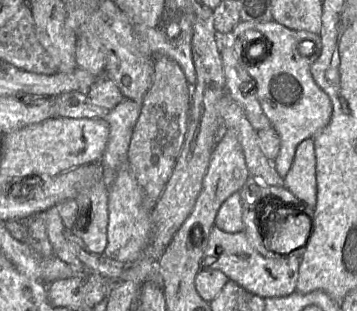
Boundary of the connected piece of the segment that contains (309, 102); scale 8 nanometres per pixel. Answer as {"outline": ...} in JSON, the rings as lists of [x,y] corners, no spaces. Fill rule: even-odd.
{"outline":[[[241,20],[230,33],[225,33],[235,53],[236,59],[244,67],[256,82],[257,97],[264,113],[270,119],[272,126],[276,129],[281,140],[280,152],[273,161],[273,165],[278,174],[285,178],[290,170],[297,146],[307,138],[314,138],[330,122],[332,116],[332,103],[329,96],[316,84],[311,71],[311,64],[319,57],[322,50],[321,35],[306,30],[294,30],[272,20],[264,23],[254,23],[259,31],[264,35],[262,43],[270,45],[270,52],[265,58],[257,63],[249,62],[244,58],[244,54],[239,54],[235,43],[234,33],[241,24],[254,23]]]}

